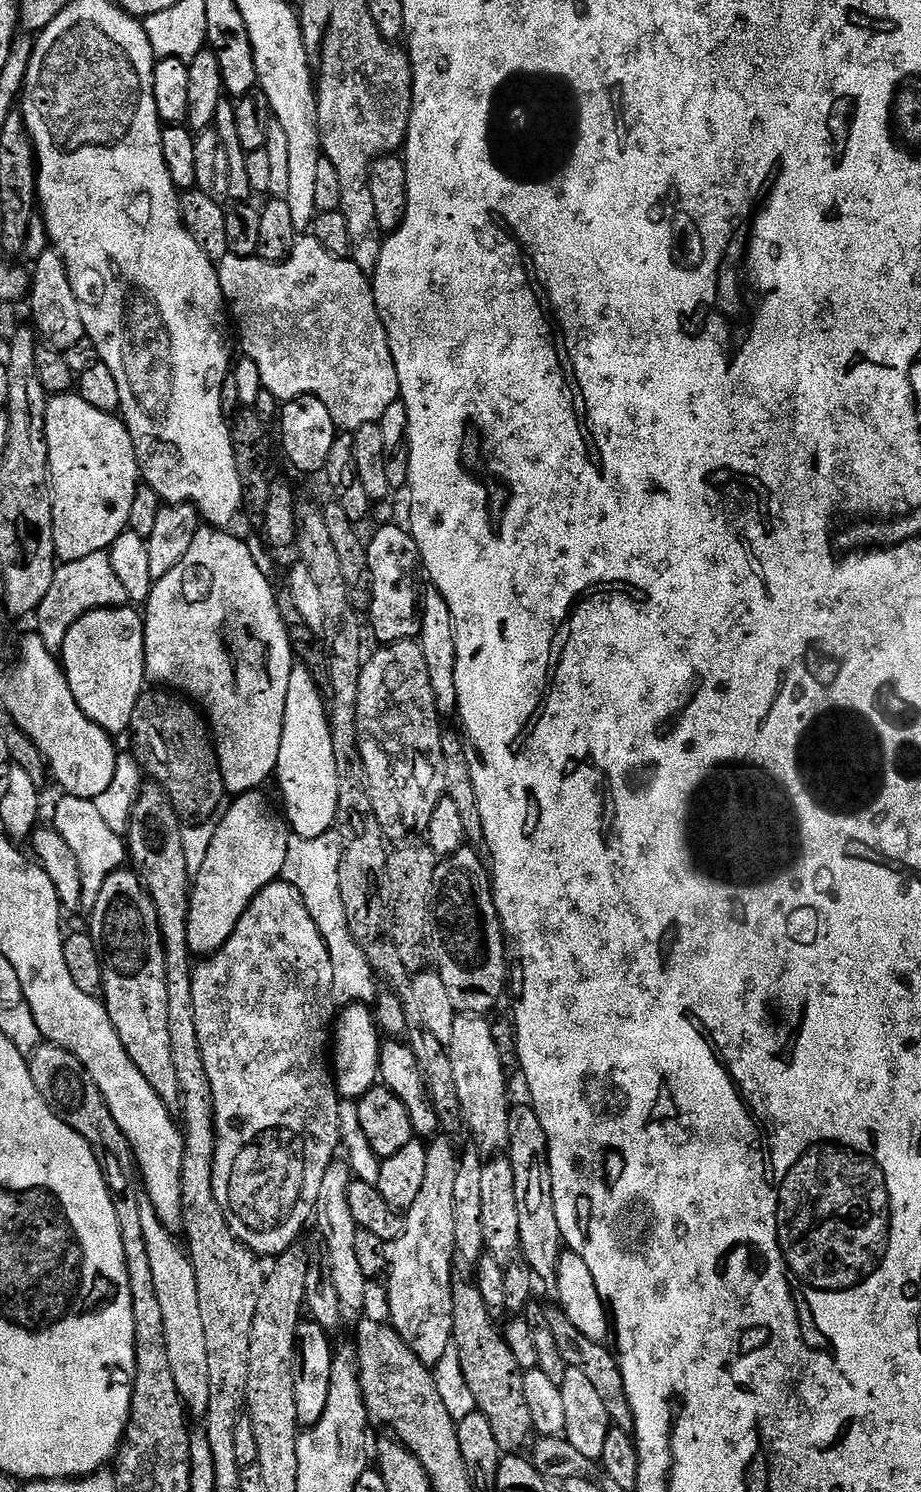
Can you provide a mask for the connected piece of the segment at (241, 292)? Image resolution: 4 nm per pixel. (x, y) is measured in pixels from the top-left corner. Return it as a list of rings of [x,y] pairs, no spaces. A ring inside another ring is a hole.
[[[304,234],[299,237],[296,241],[296,245],[292,248],[292,253],[289,256],[284,257],[283,260],[279,262],[273,262],[270,260],[261,260],[256,256],[234,256],[227,255],[218,261],[218,271],[220,273],[220,285],[222,286],[222,294],[224,295],[224,302],[227,308],[227,311],[230,313],[231,319],[234,321],[235,327],[236,324],[240,327],[240,340],[238,336],[238,344],[244,347],[243,355],[254,362],[254,366],[258,366],[258,374],[262,374],[262,382],[264,383],[264,388],[270,393],[273,394],[277,402],[283,402],[285,400],[293,400],[299,396],[317,396],[322,402],[326,402],[326,410],[330,410],[330,414],[334,418],[337,429],[343,430],[345,432],[354,433],[358,431],[362,426],[367,424],[379,424],[382,414],[386,414],[387,408],[389,408],[395,400],[400,399],[400,383],[398,382],[398,370],[396,369],[396,363],[394,362],[394,354],[390,350],[390,342],[388,341],[388,335],[386,334],[386,326],[382,322],[382,318],[378,314],[376,309],[376,295],[372,292],[372,280],[370,279],[369,273],[364,272],[361,268],[358,267],[350,258],[345,258],[342,256],[332,256],[328,253],[322,245],[316,241],[315,236],[311,234]]]

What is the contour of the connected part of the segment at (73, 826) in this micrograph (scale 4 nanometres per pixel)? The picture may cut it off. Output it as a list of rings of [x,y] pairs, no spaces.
[[[67,794],[61,797],[52,812],[51,823],[66,842],[66,846],[74,850],[74,858],[78,858],[78,870],[82,874],[80,907],[91,910],[94,902],[98,902],[98,894],[102,894],[102,885],[106,882],[106,878],[110,878],[110,874],[119,872],[125,867],[128,860],[126,840],[123,835],[110,830],[109,824],[101,817],[94,800]]]

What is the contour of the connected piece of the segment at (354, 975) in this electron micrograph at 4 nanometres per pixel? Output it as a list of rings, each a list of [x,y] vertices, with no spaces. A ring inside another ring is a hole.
[[[333,830],[318,838],[302,838],[292,834],[288,837],[286,866],[282,878],[298,890],[300,901],[310,910],[310,918],[318,926],[324,939],[333,969],[332,996],[338,1006],[345,1004],[373,1003],[378,995],[377,979],[374,977],[368,959],[348,929],[346,906],[342,906],[342,894],[338,886],[338,866],[340,865],[340,834]]]

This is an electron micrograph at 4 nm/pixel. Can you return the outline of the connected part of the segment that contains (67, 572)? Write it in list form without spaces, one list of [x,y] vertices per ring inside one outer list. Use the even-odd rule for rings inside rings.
[[[108,552],[90,554],[86,558],[78,558],[78,562],[66,562],[57,567],[54,583],[34,613],[35,631],[46,642],[48,649],[56,654],[64,645],[70,626],[74,626],[78,618],[98,608],[118,608],[128,603],[126,589],[114,572],[111,555]]]

